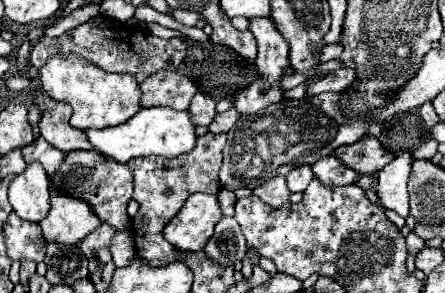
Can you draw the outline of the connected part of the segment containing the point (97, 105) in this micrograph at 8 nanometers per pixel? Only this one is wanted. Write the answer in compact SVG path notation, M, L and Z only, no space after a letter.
M75 54L51 56L47 64L41 68L41 86L51 98L71 104L73 114L69 118L69 124L79 130L117 126L127 122L131 116L135 116L135 112L141 110L141 90L131 74L105 72L99 66Z

